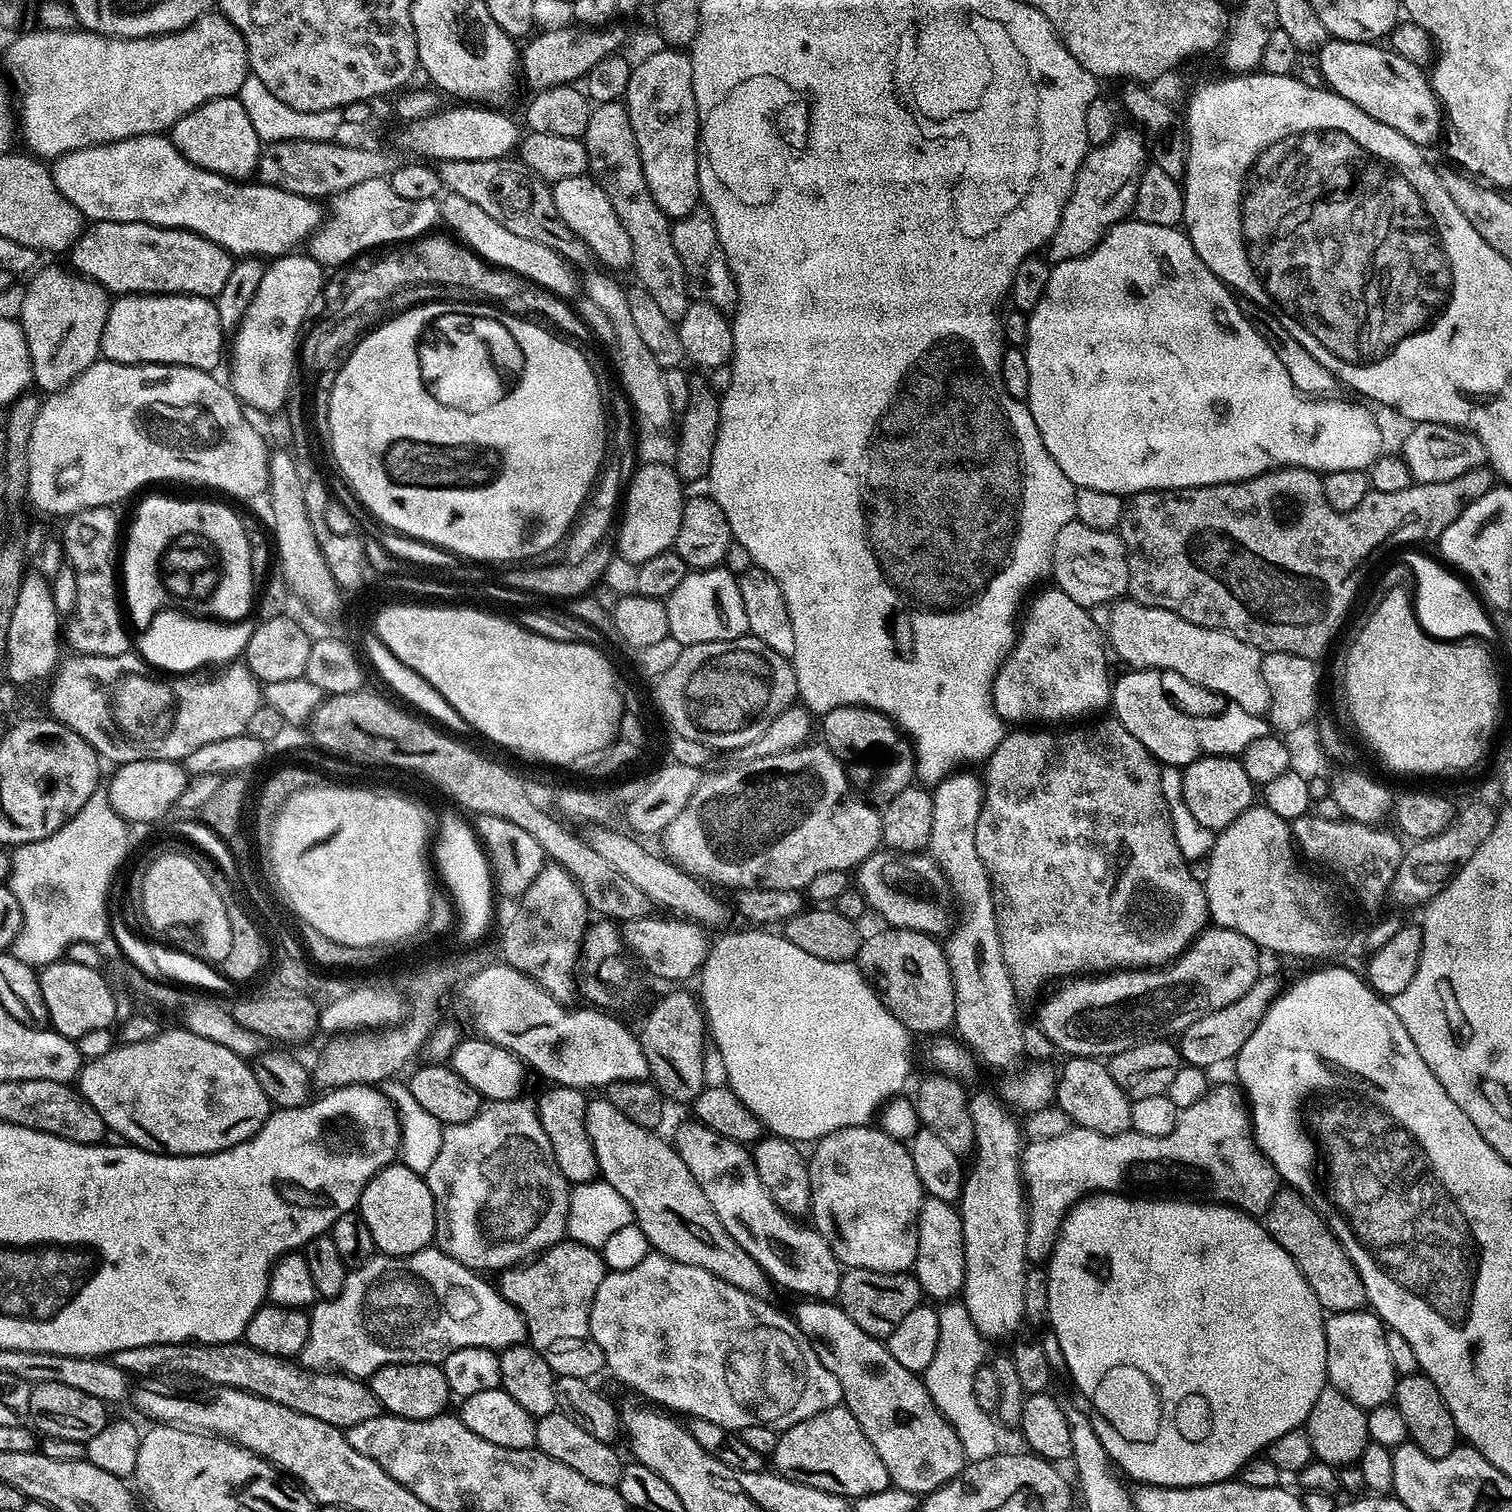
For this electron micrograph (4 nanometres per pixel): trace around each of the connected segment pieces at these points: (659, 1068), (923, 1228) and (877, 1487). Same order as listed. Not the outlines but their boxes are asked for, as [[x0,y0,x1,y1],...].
[[638,992,706,1105],[914,1195,964,1302],[770,1406,890,1498]]

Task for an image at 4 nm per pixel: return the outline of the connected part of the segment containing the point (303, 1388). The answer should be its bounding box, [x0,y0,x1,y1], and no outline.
[111,1342,382,1430]

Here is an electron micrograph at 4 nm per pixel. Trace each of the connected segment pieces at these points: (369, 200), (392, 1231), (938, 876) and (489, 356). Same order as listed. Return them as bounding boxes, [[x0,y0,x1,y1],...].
[[310,180,441,270],[358,1162,436,1256],[854,850,953,938],[424,316,500,404]]

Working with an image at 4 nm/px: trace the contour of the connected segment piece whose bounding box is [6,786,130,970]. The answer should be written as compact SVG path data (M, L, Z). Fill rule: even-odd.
M96 787L94 792L90 794L76 814L74 814L60 829L54 830L49 837L42 838L33 844L21 844L11 853L12 858L12 875L8 877L6 883L11 888L14 898L18 898L18 906L22 906L22 914L24 915L24 924L20 928L20 932L16 936L16 941L12 943L11 953L22 962L26 962L32 968L37 970L44 967L45 964L53 964L54 961L61 959L67 953L68 948L74 942L90 942L99 945L100 940L108 940L110 936L110 907L108 908L108 887L112 884L112 879L116 876L116 871L124 864L124 859L128 856L128 831L130 825L128 821L122 819L114 810L114 806L110 806L110 798L108 797L107 787Z

